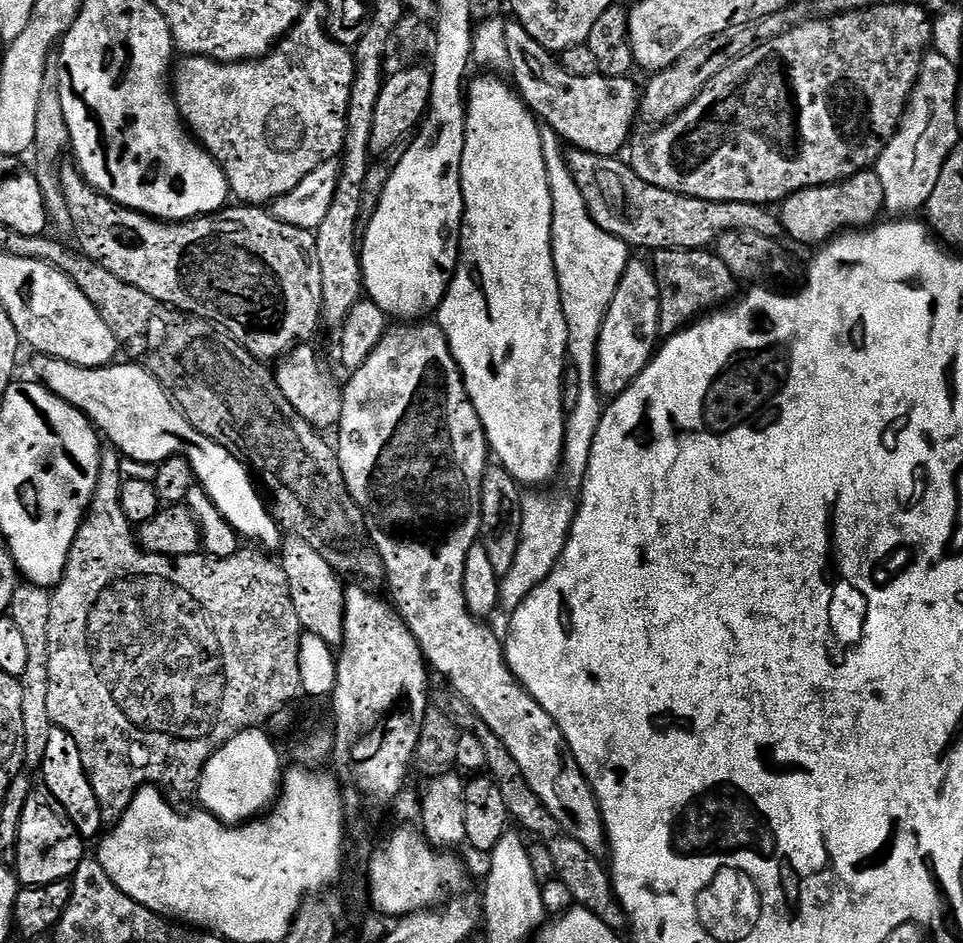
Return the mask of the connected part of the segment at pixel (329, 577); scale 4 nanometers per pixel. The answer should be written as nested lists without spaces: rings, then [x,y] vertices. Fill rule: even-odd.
[[[288,538],[278,549],[278,563],[288,579],[290,598],[294,598],[294,610],[298,610],[301,629],[322,638],[322,642],[331,646],[343,645],[345,585],[326,558],[306,542]]]

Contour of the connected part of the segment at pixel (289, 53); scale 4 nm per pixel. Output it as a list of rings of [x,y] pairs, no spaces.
[[[305,11],[300,21],[292,28],[291,32],[280,41],[266,56],[254,61],[240,61],[237,64],[226,64],[223,61],[211,60],[204,56],[181,57],[172,72],[172,93],[176,108],[181,114],[189,133],[198,141],[204,151],[215,158],[220,164],[220,169],[226,174],[228,186],[233,197],[236,196],[244,206],[270,206],[278,198],[290,194],[306,174],[318,170],[325,160],[335,160],[344,151],[344,139],[348,133],[348,107],[352,94],[352,83],[356,77],[356,58],[349,49],[343,48],[328,37],[328,29],[319,11]]]

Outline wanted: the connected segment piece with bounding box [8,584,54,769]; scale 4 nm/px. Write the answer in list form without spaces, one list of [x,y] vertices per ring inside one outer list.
[[[21,584],[14,592],[14,599],[8,611],[12,621],[17,623],[22,638],[25,639],[26,650],[29,651],[29,661],[26,662],[26,672],[20,677],[23,684],[22,714],[24,737],[24,762],[27,769],[39,769],[45,760],[46,747],[53,730],[52,719],[47,709],[49,693],[49,622],[51,593],[37,585]]]

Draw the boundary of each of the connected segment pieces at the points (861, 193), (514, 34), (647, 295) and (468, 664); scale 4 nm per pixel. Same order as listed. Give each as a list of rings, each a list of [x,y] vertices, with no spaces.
[[[875,170],[859,172],[838,184],[807,188],[786,197],[778,208],[783,235],[788,235],[796,244],[816,244],[815,246],[823,246],[845,232],[867,230],[885,212],[882,178],[878,178]]]
[[[515,22],[505,23],[506,50],[508,51],[508,68],[512,72],[511,79],[520,93],[520,99],[527,104],[537,121],[547,124],[561,141],[572,148],[582,149],[600,157],[617,157],[620,150],[633,139],[632,127],[638,124],[640,106],[640,88],[631,81],[631,77],[610,78],[599,74],[577,74],[565,70],[563,63],[553,53],[547,52],[542,45],[534,42],[530,34]]]
[[[629,259],[624,276],[618,282],[618,290],[614,290],[614,298],[606,310],[605,325],[612,326],[615,322],[618,327],[628,332],[636,332],[636,340],[628,340],[624,332],[605,331],[598,338],[598,354],[596,355],[596,389],[601,397],[615,398],[622,395],[627,388],[646,370],[652,357],[658,351],[657,341],[648,340],[648,316],[652,318],[660,315],[660,291],[656,274],[647,259]]]
[[[404,322],[399,326],[401,328],[389,327],[374,348],[374,354],[349,375],[352,377],[348,385],[343,385],[342,414],[334,439],[342,478],[354,502],[364,511],[372,544],[386,569],[386,584],[393,588],[391,599],[414,634],[429,669],[435,675],[437,672],[445,676],[452,683],[451,691],[461,696],[480,715],[482,722],[502,738],[502,746],[510,750],[510,758],[518,762],[522,778],[530,782],[530,790],[538,794],[538,802],[546,806],[550,818],[554,818],[570,838],[586,846],[590,854],[607,857],[608,835],[600,804],[568,749],[562,730],[512,675],[501,637],[499,640],[484,625],[487,623],[473,616],[466,606],[466,554],[470,554],[482,536],[480,500],[486,491],[484,475],[488,472],[490,449],[482,422],[468,401],[464,375],[439,323]]]

